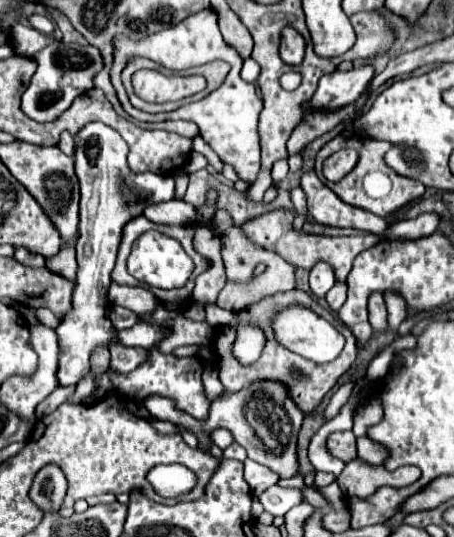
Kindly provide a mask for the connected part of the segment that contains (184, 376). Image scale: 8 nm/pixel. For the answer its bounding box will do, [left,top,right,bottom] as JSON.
[109,343,209,421]

